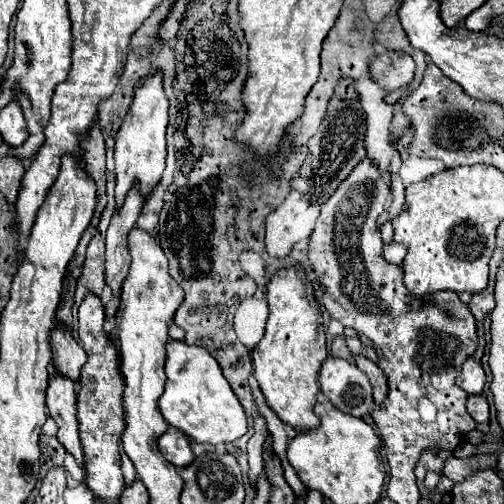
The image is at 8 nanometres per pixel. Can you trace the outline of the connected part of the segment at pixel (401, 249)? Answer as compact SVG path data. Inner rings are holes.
M391 242L391 244L385 246L385 260L391 262L391 264L395 264L395 262L401 264L403 258L405 258L405 254L407 254L407 246L405 246L405 244L395 244L395 242Z

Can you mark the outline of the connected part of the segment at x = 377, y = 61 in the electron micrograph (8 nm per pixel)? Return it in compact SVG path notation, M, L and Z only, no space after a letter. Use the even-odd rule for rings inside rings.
M383 52L369 64L371 80L385 92L393 92L411 84L415 74L415 62L405 52Z

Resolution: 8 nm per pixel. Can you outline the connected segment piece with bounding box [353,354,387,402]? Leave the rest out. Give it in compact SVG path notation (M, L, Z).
M353 354L353 360L367 374L367 378L369 378L369 382L373 386L373 398L375 398L375 402L381 402L383 396L387 396L387 378L385 378L383 370L377 364L373 364L367 356Z

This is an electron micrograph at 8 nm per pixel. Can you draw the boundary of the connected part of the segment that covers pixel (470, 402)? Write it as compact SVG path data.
M483 394L467 398L467 412L473 416L475 422L489 422L489 404Z

